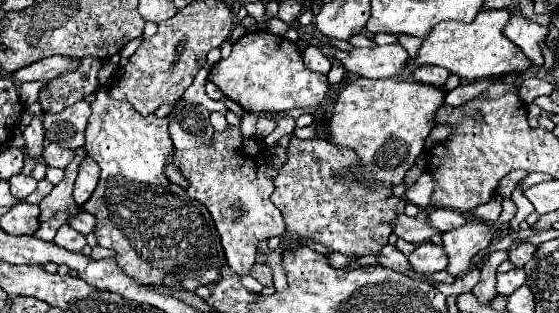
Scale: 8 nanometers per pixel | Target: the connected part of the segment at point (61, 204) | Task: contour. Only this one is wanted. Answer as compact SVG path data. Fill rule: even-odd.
M79 148L75 160L69 164L69 168L65 168L65 178L39 204L41 206L41 224L39 224L39 232L35 232L37 238L51 242L55 238L57 228L67 224L67 220L71 216L75 216L77 212L83 210L83 206L79 206L73 200L73 184L77 178L77 164L81 164L83 156L85 156L85 148Z

